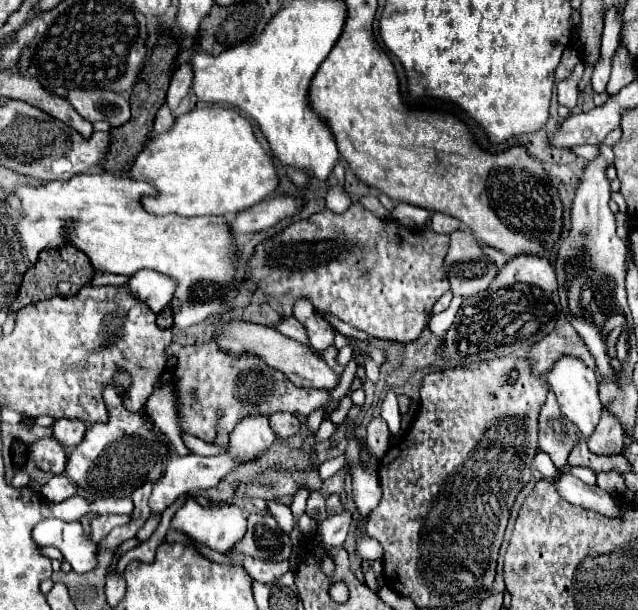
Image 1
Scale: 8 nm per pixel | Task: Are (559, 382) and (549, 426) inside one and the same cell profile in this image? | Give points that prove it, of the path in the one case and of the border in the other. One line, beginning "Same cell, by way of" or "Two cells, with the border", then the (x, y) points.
Two cells, with the border (549, 390), (552, 390), (556, 394), (561, 412), (570, 421), (572, 421), (573, 424), (576, 424), (576, 427), (579, 429), (579, 436)

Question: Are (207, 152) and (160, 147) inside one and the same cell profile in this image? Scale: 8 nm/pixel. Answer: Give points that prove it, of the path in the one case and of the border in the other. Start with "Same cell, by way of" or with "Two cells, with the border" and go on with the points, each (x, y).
Same cell, by way of (168, 149)

